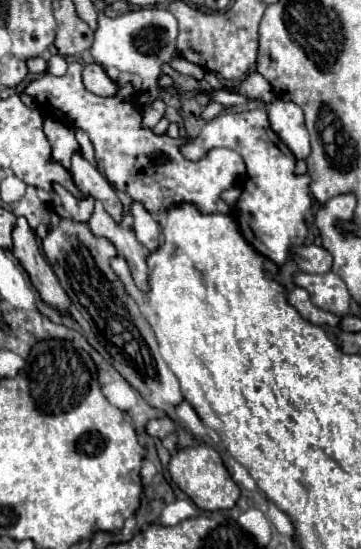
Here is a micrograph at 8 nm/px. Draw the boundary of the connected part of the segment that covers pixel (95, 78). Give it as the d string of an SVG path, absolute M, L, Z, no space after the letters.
M86 64L84 66L84 86L88 92L96 96L116 96L118 86L108 78L100 64Z

